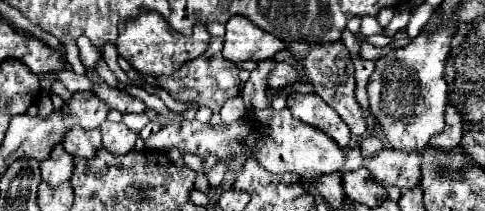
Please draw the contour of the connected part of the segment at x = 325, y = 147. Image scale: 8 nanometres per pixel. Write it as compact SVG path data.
M283 108L281 112L275 112L273 118L263 124L251 126L251 120L237 120L233 124L201 124L199 120L183 120L181 126L169 124L163 126L157 134L149 136L145 140L147 150L171 150L179 148L181 152L195 152L201 158L205 158L207 152L217 154L217 158L225 158L229 154L241 154L255 150L255 158L267 172L295 172L303 180L309 180L311 176L321 174L333 174L339 172L347 160L345 148L339 144L333 144L325 132L319 128L309 128L309 124L301 124L301 120L293 118L289 108Z

